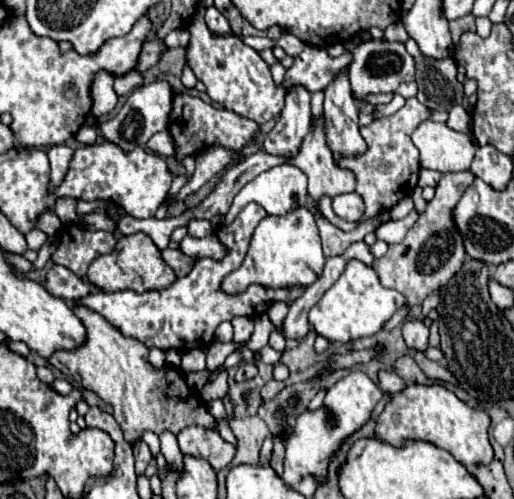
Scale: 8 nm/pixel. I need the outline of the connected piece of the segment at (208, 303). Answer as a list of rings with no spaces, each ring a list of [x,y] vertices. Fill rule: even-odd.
[[[248,203],[238,213],[234,223],[220,225],[220,229],[216,229],[216,235],[228,247],[228,255],[224,257],[224,261],[214,261],[214,259],[208,259],[208,257],[198,259],[194,263],[192,271],[186,277],[176,279],[166,289],[146,291],[146,293],[136,293],[132,289],[114,291],[114,293],[96,291],[96,293],[90,293],[88,297],[80,299],[78,303],[82,303],[82,305],[90,307],[92,311],[100,313],[116,329],[120,329],[124,335],[142,341],[146,347],[158,347],[158,349],[174,347],[174,349],[180,349],[180,351],[182,349],[188,351],[188,349],[208,347],[214,341],[214,329],[222,321],[230,321],[236,315],[258,317],[258,315],[266,313],[266,309],[272,303],[286,301],[286,297],[288,297],[286,287],[270,289],[270,287],[262,287],[262,285],[250,285],[244,293],[236,293],[236,295],[224,293],[220,289],[224,277],[230,275],[234,269],[238,269],[242,265],[250,237],[252,237],[256,225],[260,223],[260,219],[264,219],[264,217],[266,217],[266,213],[260,205]]]

